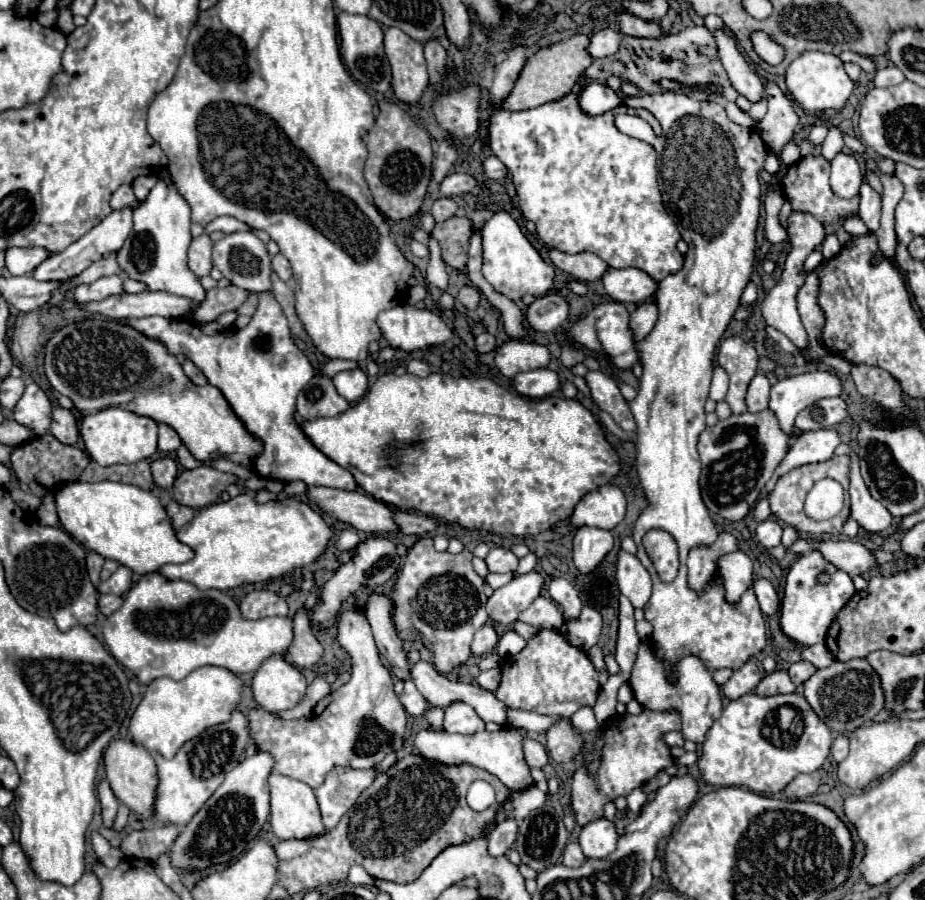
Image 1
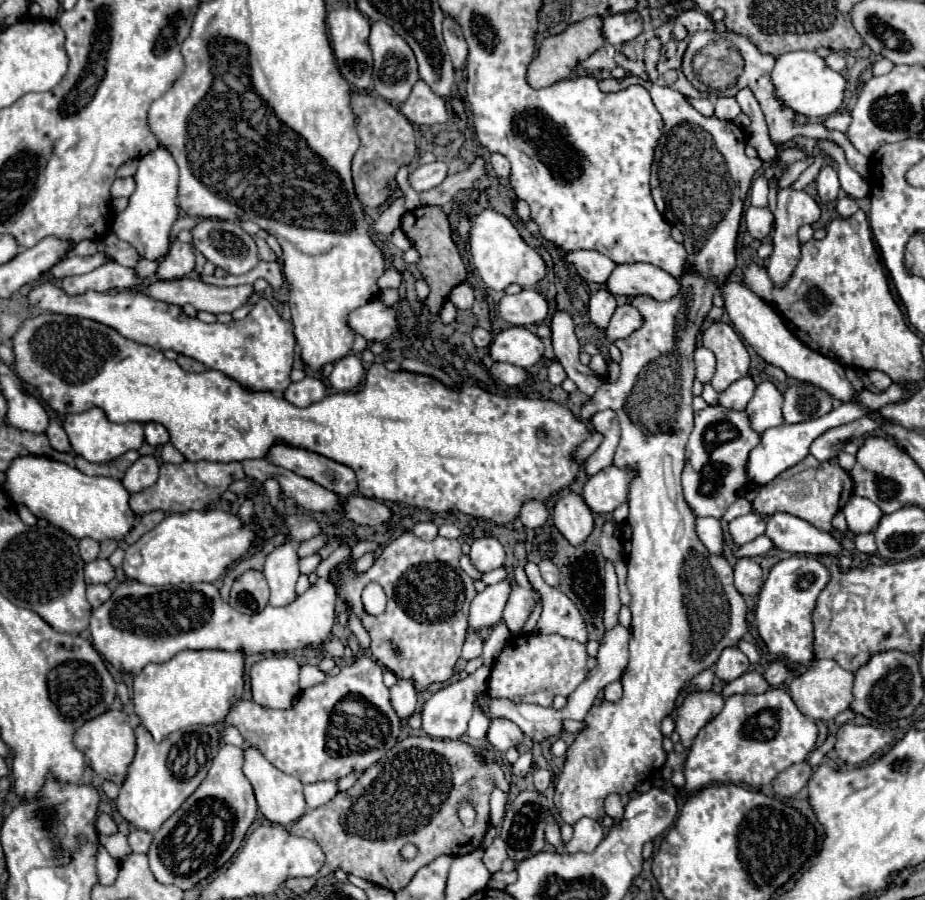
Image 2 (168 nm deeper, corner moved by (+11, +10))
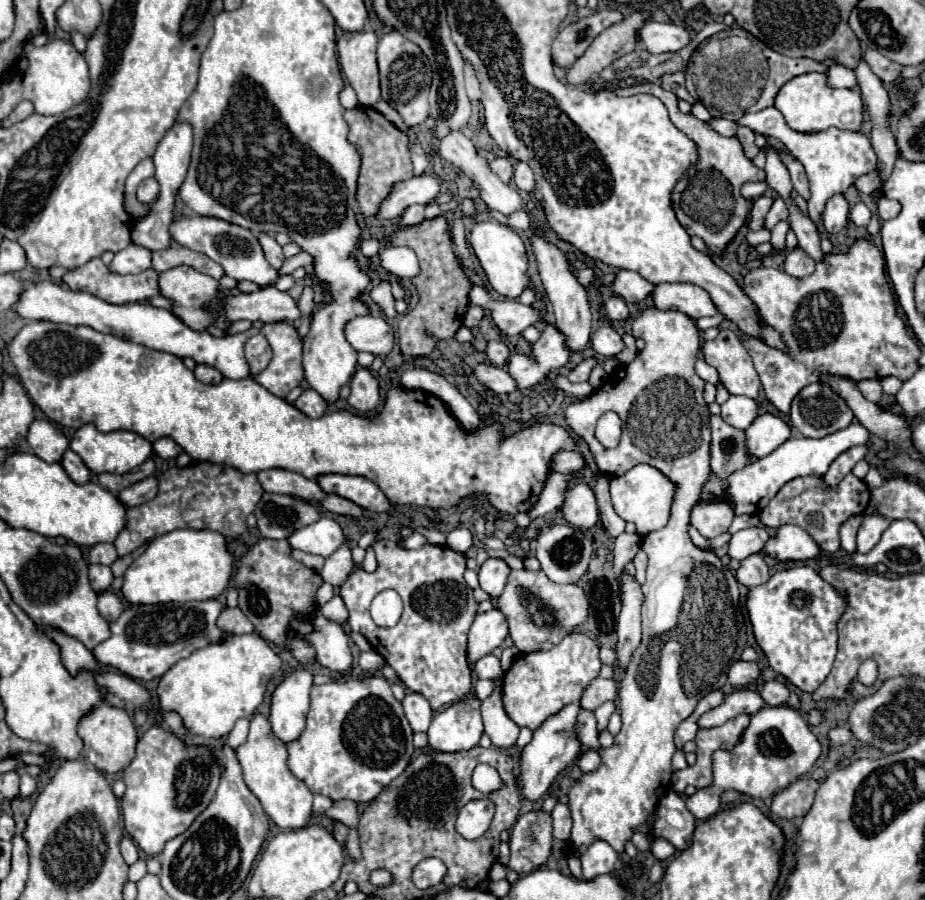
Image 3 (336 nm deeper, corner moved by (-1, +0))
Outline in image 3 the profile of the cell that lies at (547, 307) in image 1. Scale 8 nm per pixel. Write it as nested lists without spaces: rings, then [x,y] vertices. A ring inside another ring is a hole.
[[[482,286],[470,290],[470,304],[490,310],[496,328],[506,336],[518,336],[538,320],[538,312],[532,306],[524,306],[518,300],[496,300]]]

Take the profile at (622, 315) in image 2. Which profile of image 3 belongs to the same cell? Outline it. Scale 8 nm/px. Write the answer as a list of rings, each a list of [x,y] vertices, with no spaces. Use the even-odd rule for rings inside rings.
[[[600,326],[592,334],[592,348],[598,354],[602,354],[604,358],[614,358],[618,352],[622,352],[624,342],[622,342],[620,334],[612,326]]]

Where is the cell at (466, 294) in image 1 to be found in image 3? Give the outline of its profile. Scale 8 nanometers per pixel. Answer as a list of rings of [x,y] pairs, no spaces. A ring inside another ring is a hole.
[[[470,304],[470,306],[468,306],[468,312],[466,312],[466,316],[464,316],[464,326],[466,326],[466,328],[476,328],[476,326],[480,324],[482,316],[484,316],[484,310]]]

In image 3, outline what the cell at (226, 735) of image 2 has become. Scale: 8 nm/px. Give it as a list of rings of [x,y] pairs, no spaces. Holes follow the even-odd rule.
[[[240,718],[240,720],[234,724],[232,732],[230,732],[228,738],[226,738],[226,742],[228,742],[232,748],[238,748],[238,744],[244,744],[244,742],[246,742],[246,736],[248,736],[248,724],[250,724],[248,718]]]

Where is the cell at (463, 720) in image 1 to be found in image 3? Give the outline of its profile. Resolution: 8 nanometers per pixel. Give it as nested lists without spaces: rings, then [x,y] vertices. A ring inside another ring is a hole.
[[[468,698],[438,712],[428,728],[428,744],[436,752],[460,752],[478,744],[484,732],[480,700]]]

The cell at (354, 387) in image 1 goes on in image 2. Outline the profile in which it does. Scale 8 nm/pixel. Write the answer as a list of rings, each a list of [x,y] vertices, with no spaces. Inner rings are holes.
[[[348,354],[346,358],[340,358],[338,362],[334,362],[334,370],[328,376],[328,382],[338,392],[348,392],[360,384],[362,376],[364,376],[362,360],[354,354]]]

